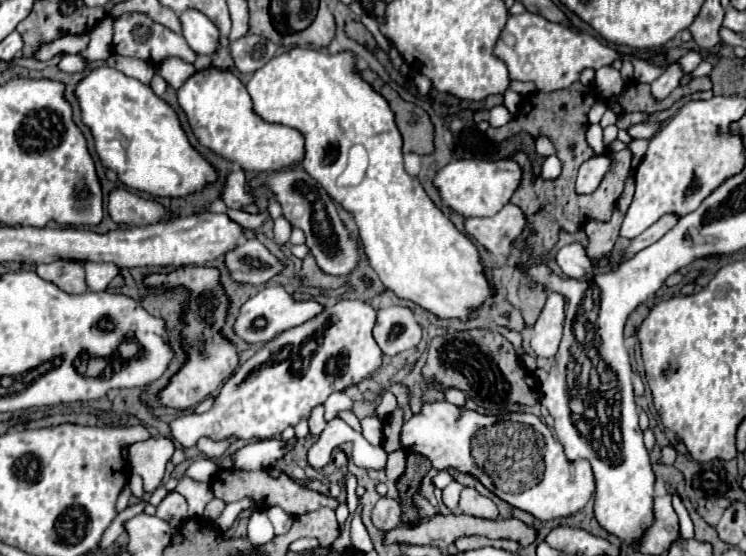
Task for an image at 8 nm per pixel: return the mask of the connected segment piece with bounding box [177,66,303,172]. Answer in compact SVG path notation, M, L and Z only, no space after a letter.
M205 68L195 72L179 90L177 102L185 112L199 144L229 162L237 162L245 172L263 172L295 166L303 158L303 136L281 124L263 122L255 112L245 84L231 72Z

